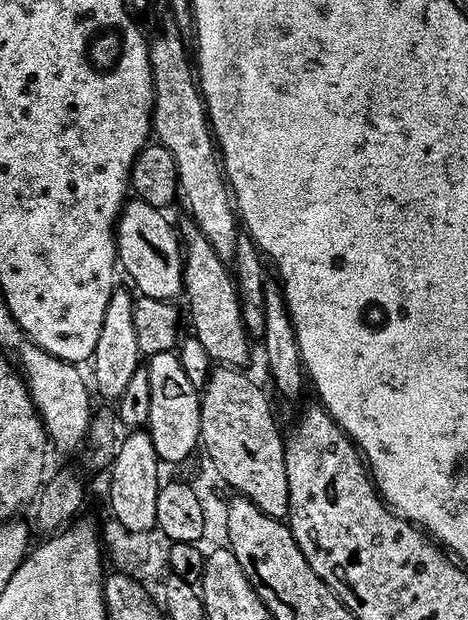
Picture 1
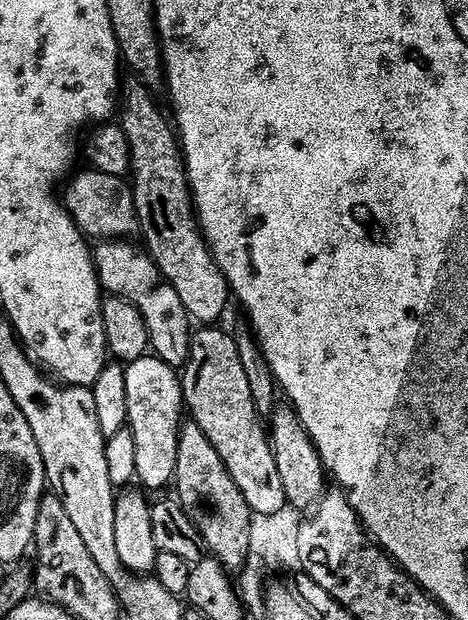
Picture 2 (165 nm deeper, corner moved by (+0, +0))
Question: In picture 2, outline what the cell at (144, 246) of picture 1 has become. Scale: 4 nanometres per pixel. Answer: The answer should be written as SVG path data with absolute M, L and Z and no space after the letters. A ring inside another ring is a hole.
M91 166L85 168L85 172L78 173L79 171L77 171L63 185L64 209L74 218L74 222L80 227L80 231L84 233L85 237L100 236L96 238L104 242L111 241L113 238L131 237L128 235L131 232L135 233L138 228L136 211L132 205L131 187L121 177L102 173Z

